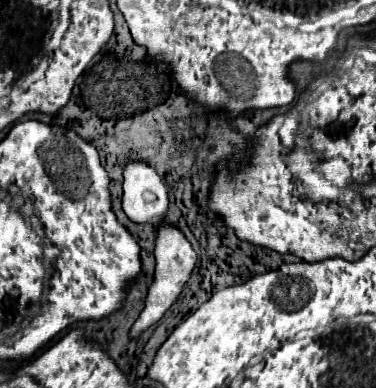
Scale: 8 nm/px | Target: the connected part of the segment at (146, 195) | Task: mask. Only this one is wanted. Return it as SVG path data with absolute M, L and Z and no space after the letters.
M126 163L122 209L134 223L158 223L168 213L168 191L146 163Z

